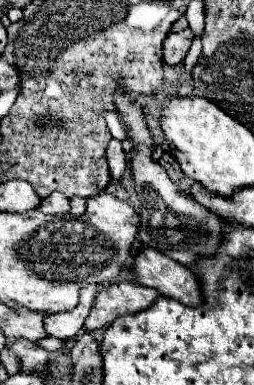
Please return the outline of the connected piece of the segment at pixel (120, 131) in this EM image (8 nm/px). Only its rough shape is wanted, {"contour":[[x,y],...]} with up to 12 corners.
{"contour":[[107,112],[105,120],[113,138],[123,141],[129,128],[117,112]]}

